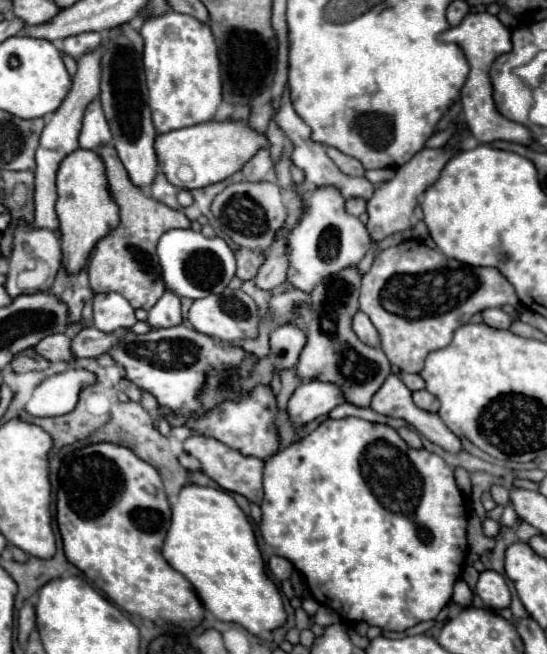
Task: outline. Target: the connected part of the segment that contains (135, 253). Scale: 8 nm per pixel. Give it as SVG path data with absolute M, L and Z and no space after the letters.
M101 145L99 155L105 163L105 175L109 181L109 189L113 193L113 199L119 207L119 225L97 241L93 259L89 263L89 283L93 293L109 293L117 291L121 293L135 309L151 309L157 299L165 293L165 285L161 281L161 269L157 261L157 241L159 237L169 229L189 229L191 221L171 207L165 207L163 203L151 199L143 189L135 187L129 181L129 175L117 157L117 151L113 145Z

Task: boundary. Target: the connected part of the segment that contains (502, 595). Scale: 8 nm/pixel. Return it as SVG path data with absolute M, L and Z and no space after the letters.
M491 569L483 571L479 575L475 591L483 599L483 603L491 609L505 609L511 603L509 587L507 587L503 575L497 573L497 571L491 571Z

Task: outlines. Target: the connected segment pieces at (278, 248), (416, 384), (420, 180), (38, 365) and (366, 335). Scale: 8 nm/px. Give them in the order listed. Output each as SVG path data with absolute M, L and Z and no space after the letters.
M277 239L255 277L255 285L263 291L271 291L285 283L285 275L287 275L287 247L283 239Z
M399 373L401 381L411 389L411 391L419 391L425 387L425 381L419 375L411 375L411 373Z
M423 149L409 163L401 165L391 181L375 189L373 197L367 201L367 213L369 213L367 231L373 241L381 241L393 235L395 231L405 231L411 227L411 215L417 205L417 197L421 197L423 191L437 181L443 165L449 161L453 153L455 151L445 151L445 149Z
M33 349L29 351L21 351L13 357L13 361L9 363L9 367L15 373L25 373L25 371L45 371L51 363L47 359L43 359L41 355L37 355Z
M357 311L357 313L353 315L353 323L351 323L351 327L353 327L355 335L357 335L363 343L367 343L367 345L371 345L371 347L379 347L377 331L375 331L371 319L369 319L365 313Z

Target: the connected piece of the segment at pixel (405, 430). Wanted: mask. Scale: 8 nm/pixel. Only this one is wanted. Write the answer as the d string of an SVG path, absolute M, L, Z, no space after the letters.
M399 427L397 431L399 431L401 439L403 439L409 447L415 447L415 449L421 449L421 447L423 447L423 445L421 445L421 439L419 439L419 433L417 433L415 429L411 429L411 427Z

